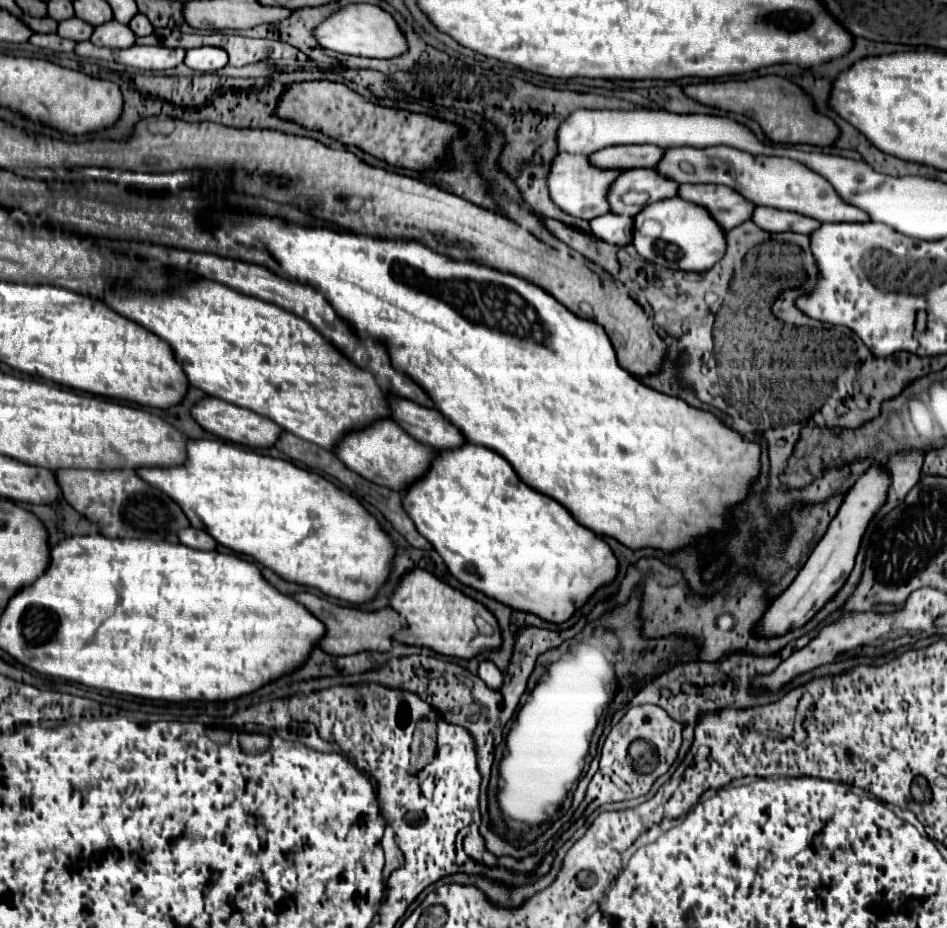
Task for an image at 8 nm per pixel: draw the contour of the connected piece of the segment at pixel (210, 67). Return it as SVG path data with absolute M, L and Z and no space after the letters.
M219 47L189 49L185 57L185 65L195 71L219 71L227 65L227 55L225 49Z

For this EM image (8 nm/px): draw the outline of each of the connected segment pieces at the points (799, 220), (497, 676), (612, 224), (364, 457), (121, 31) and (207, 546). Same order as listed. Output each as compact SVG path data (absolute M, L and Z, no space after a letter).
M757 207L753 213L753 223L771 233L793 231L793 233L809 235L817 227L821 227L821 223L815 219L809 219L805 215L797 215L791 211L777 211L773 207Z
M483 661L483 663L479 665L479 677L487 683L487 687L493 687L495 691L497 691L497 687L501 687L501 683L503 683L501 671L499 671L493 663L489 663L489 661Z
M607 213L591 221L591 231L597 239L623 247L633 241L633 217Z
M383 419L373 423L371 427L365 427L363 431L355 431L345 435L339 441L337 457L355 473L369 479L371 483L377 483L381 487L389 487L397 493L405 493L405 487L413 483L413 479L421 479L425 471L429 471L429 463L435 459L435 451L429 449L429 445L421 445L409 433L405 433L397 423Z
M115 19L109 23L103 23L95 29L95 33L91 35L91 43L99 45L99 47L117 47L117 49L125 49L131 47L135 43L135 35L133 31L129 31L129 25L117 23Z
M193 527L179 531L179 539L183 545L193 547L193 549L201 549L201 551L213 551L217 547L217 541L211 535L207 535L205 531L193 529Z

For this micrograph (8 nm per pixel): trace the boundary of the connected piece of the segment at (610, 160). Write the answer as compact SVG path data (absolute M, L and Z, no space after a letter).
M617 145L605 147L591 155L597 167L611 169L635 169L635 167L655 167L665 149L657 145Z

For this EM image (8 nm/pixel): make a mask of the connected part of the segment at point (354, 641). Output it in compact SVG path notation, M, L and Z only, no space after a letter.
M297 593L295 599L299 603L303 603L313 615L317 615L319 621L325 623L327 627L327 635L319 641L319 647L335 657L343 657L343 655L355 655L361 651L379 651L385 653L391 649L391 637L395 627L403 627L405 619L401 619L401 615L393 609L383 609L377 613L365 613L361 609L355 607L341 607L337 603L331 603L327 599L321 599L317 595L311 593Z

